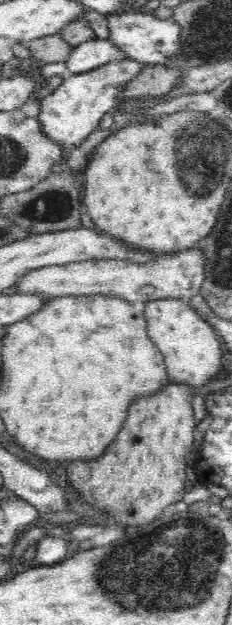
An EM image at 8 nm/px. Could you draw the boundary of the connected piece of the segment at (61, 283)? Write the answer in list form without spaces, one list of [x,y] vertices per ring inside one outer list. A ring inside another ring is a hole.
[[[201,247],[182,251],[172,258],[160,258],[150,262],[132,262],[131,260],[82,260],[46,266],[26,273],[16,284],[17,293],[36,295],[38,297],[60,296],[116,296],[126,302],[159,301],[166,299],[180,299],[189,302],[202,289],[205,278],[205,262]],[[150,286],[150,296],[144,288]]]

